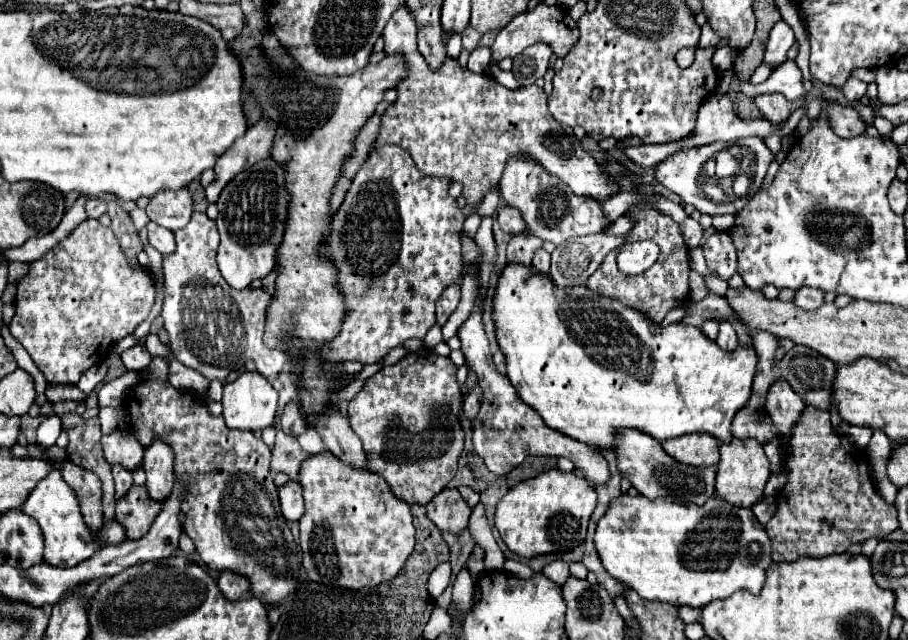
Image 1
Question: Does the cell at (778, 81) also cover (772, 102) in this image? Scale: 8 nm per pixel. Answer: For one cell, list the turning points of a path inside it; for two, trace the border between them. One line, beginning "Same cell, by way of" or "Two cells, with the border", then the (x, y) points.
Two cells, with the border (753, 97), (765, 93), (779, 92), (782, 93), (785, 96), (785, 99), (788, 99), (789, 101), (797, 102), (800, 100), (804, 100)

